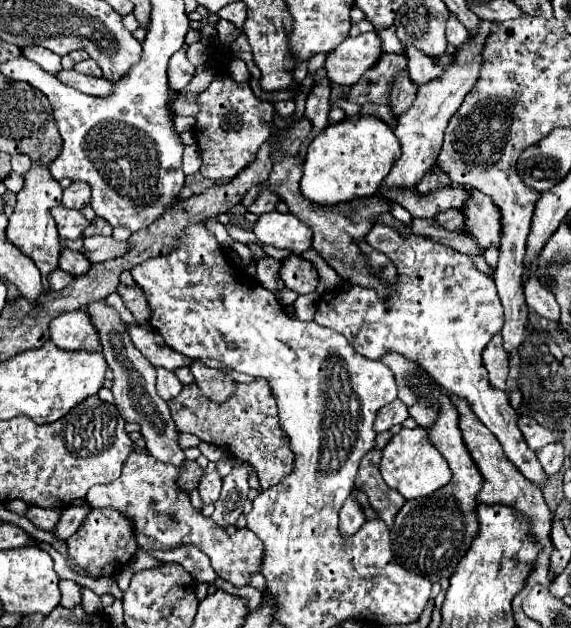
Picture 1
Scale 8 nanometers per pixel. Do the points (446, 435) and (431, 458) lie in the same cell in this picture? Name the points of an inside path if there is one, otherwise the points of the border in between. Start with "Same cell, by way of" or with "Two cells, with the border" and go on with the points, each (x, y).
Two cells, with the border (415, 500), (432, 495), (435, 491), (446, 487), (452, 479), (452, 471), (447, 460), (441, 455), (441, 452), (435, 445), (431, 443), (426, 428)

